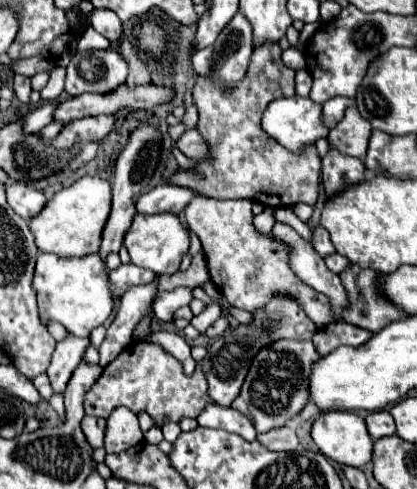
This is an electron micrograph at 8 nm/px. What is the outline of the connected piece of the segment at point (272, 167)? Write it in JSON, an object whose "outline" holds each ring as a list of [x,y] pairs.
{"outline":[[[264,43],[262,47],[254,47],[248,71],[246,71],[244,79],[234,83],[234,87],[226,87],[226,85],[222,85],[216,79],[210,79],[206,75],[200,75],[196,79],[194,91],[192,91],[194,103],[198,105],[198,113],[200,113],[196,127],[204,135],[204,139],[208,141],[208,147],[210,147],[210,159],[208,161],[210,163],[196,163],[198,171],[204,175],[202,181],[180,169],[172,177],[174,185],[192,187],[192,189],[204,193],[206,197],[250,199],[250,201],[262,203],[264,207],[292,207],[296,203],[316,205],[316,201],[318,201],[318,177],[320,177],[320,157],[316,153],[316,146],[306,145],[300,155],[292,155],[280,143],[276,143],[268,135],[264,135],[264,129],[260,127],[260,119],[262,119],[262,113],[268,107],[268,103],[272,103],[274,99],[294,95],[294,71],[282,63],[280,53],[282,53],[282,49],[278,47],[278,43]]]}

